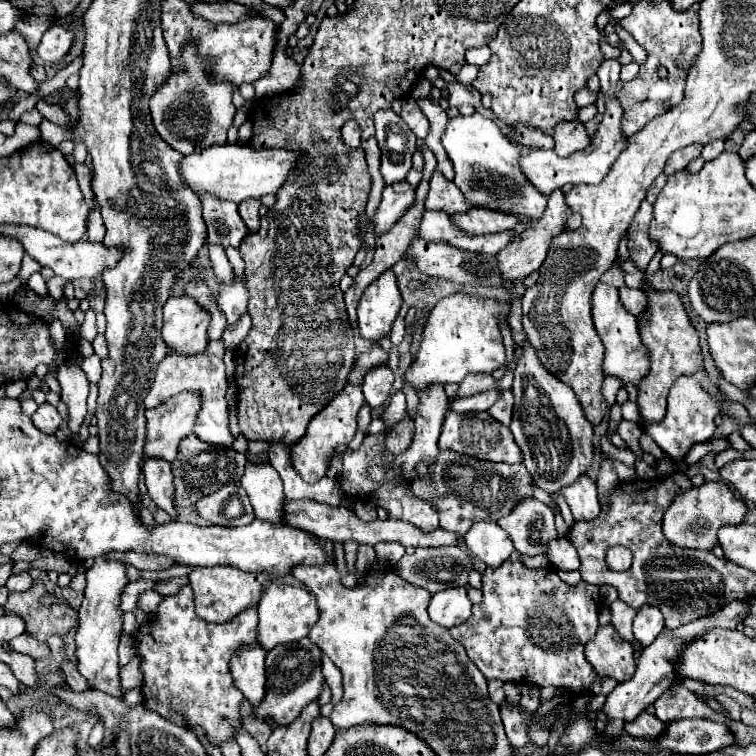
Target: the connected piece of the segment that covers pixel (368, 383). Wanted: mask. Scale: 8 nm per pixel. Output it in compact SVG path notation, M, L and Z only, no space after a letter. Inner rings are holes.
M380 364L380 366L374 366L372 370L368 370L364 384L362 384L362 392L364 392L364 398L370 404L370 408L380 408L388 400L392 382L394 382L394 374L392 374L390 366Z

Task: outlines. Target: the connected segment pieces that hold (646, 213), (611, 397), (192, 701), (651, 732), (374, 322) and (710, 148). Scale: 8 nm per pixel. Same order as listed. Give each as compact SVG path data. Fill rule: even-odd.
M642 200L634 220L630 222L628 228L628 250L630 250L630 262L634 262L634 266L638 270L646 270L648 262L654 258L654 254L658 252L658 246L650 240L648 236L648 228L650 228L650 220L652 220L652 206Z
M608 376L608 378L604 380L602 392L604 392L604 398L606 398L608 406L612 406L612 404L616 402L616 394L618 394L618 390L620 390L620 388L622 388L622 382L620 382L618 378L614 378L614 376Z
M182 586L176 594L166 596L158 610L150 614L150 620L140 626L136 632L136 650L142 660L142 672L144 672L144 698L146 708L162 714L164 718L172 720L174 724L184 724L182 718L186 718L188 726L202 726L208 732L210 744L218 746L224 740L234 740L234 726L240 724L238 710L240 700L244 698L242 692L234 686L230 676L230 658L236 648L242 644L256 644L256 606L246 608L246 612L238 614L234 620L217 624L204 622L198 618L194 610L194 596L190 586Z
M642 712L638 720L632 720L630 724L626 724L626 732L634 738L658 738L658 734L662 734L664 728L666 724L648 712Z
M392 270L374 280L362 294L358 304L358 332L368 342L388 336L400 312L402 296Z
M716 140L716 142L710 142L704 146L702 150L702 158L704 160L714 160L716 156L720 156L724 152L724 142L722 140Z

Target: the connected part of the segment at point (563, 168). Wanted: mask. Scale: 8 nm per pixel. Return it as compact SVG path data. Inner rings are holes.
M618 58L614 60L604 60L598 68L598 78L602 84L602 94L604 94L604 102L606 102L606 112L604 118L596 130L596 134L592 136L592 144L588 148L584 148L582 152L574 152L574 156L568 158L560 158L556 156L554 150L524 150L520 156L520 168L526 174L526 178L542 192L542 194L550 194L556 188L562 188L564 184L598 184L602 182L602 178L610 172L614 160L620 156L620 152L626 148L628 144L628 136L624 134L620 120L624 116L624 110L618 102L618 98L614 96L614 76L620 76L622 64L618 62Z

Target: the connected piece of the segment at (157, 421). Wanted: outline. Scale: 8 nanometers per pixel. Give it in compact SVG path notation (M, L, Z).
M180 392L158 408L148 408L148 438L144 446L144 456L164 458L172 462L176 458L178 442L194 432L198 404L202 404L198 392Z

